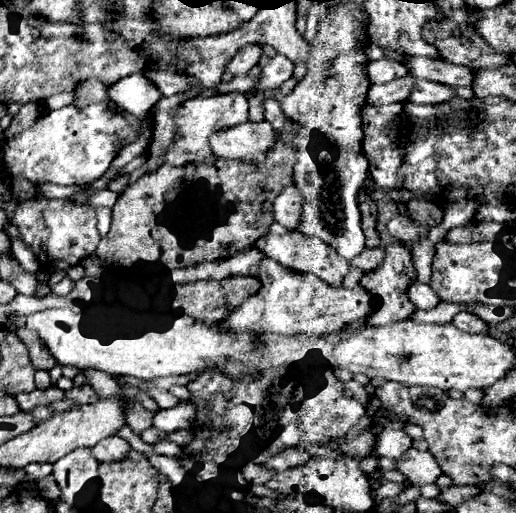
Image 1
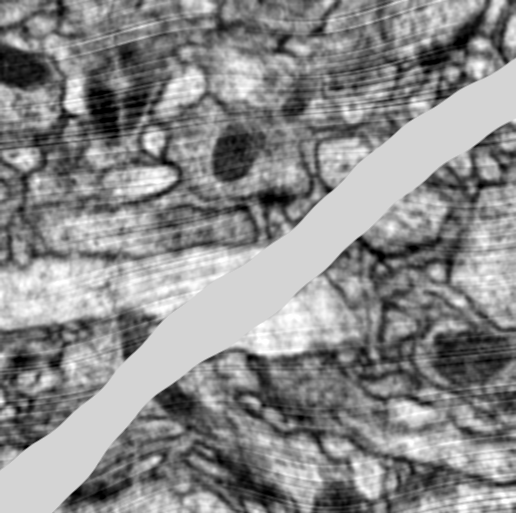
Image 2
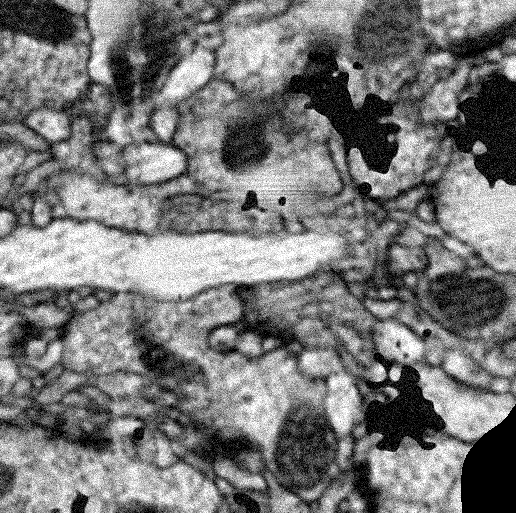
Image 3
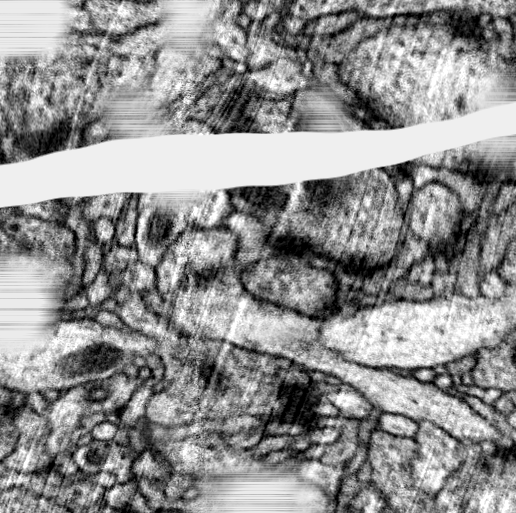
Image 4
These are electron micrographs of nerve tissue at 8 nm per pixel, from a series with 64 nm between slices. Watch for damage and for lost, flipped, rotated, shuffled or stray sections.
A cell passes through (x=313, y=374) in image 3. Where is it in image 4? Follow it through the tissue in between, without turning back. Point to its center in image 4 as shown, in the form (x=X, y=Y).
(x=393, y=425)

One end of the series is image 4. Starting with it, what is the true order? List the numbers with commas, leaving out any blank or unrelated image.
4, 1, 2, 3

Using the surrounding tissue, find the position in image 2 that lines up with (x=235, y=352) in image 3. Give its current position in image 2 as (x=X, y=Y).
(x=263, y=419)

